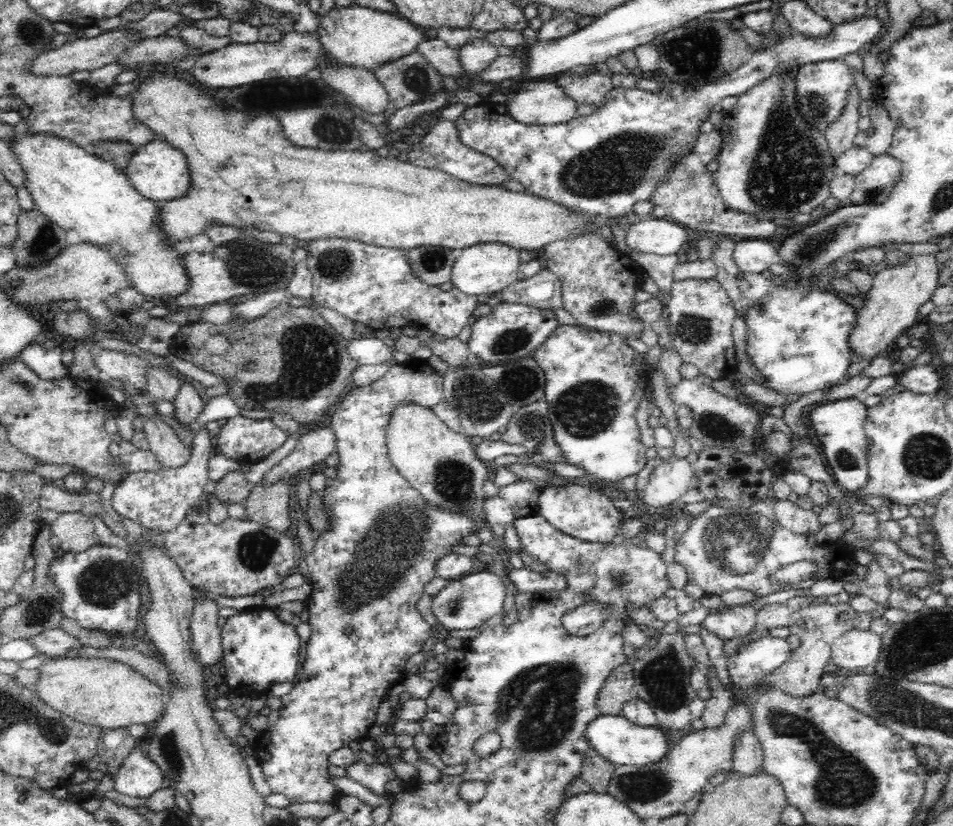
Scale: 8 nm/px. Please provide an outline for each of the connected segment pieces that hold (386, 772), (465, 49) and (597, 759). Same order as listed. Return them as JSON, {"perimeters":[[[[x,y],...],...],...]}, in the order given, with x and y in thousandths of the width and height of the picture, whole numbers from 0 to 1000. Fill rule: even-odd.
{"perimeters":[[[[378,919],[374,925],[363,927],[362,931],[364,935],[363,939],[386,953],[395,961],[403,961],[405,959],[405,949],[416,939],[413,932],[407,926],[395,924],[386,926],[378,921]]],[[[496,46],[481,61],[484,81],[491,92],[499,91],[514,81],[524,68],[523,57],[508,46]]],[[[619,903],[613,914],[609,939],[615,946],[621,958],[636,960],[638,944],[642,942],[645,925],[630,915],[623,904]]]]}

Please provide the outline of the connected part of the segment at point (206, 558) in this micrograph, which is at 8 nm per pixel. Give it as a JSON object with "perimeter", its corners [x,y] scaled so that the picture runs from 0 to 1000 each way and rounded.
{"perimeter":[[[214,613],[198,617],[189,634],[172,649],[176,668],[184,674],[185,682],[193,694],[195,702],[204,709],[215,713],[229,722],[262,722],[273,714],[281,714],[294,707],[304,695],[310,692],[311,673],[308,672],[308,656],[299,646],[294,646],[285,639],[268,633],[264,628],[248,628],[237,625],[232,633],[222,633],[218,616]]]}

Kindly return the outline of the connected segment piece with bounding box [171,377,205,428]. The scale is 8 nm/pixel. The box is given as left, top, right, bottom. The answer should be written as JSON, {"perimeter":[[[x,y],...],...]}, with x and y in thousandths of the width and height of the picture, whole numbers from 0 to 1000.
{"perimeter":[[[191,456],[190,470],[184,481],[182,492],[184,496],[179,505],[194,518],[197,518],[197,513],[204,511],[215,494],[208,472],[204,470],[197,458],[193,456]]]}

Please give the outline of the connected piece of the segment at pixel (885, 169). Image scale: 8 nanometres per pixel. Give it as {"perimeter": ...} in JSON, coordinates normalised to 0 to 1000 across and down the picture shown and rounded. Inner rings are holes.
{"perimeter":[[[932,185],[919,189],[902,211],[897,213],[897,224],[889,246],[915,247],[928,246],[936,234],[944,215],[946,195]]]}

